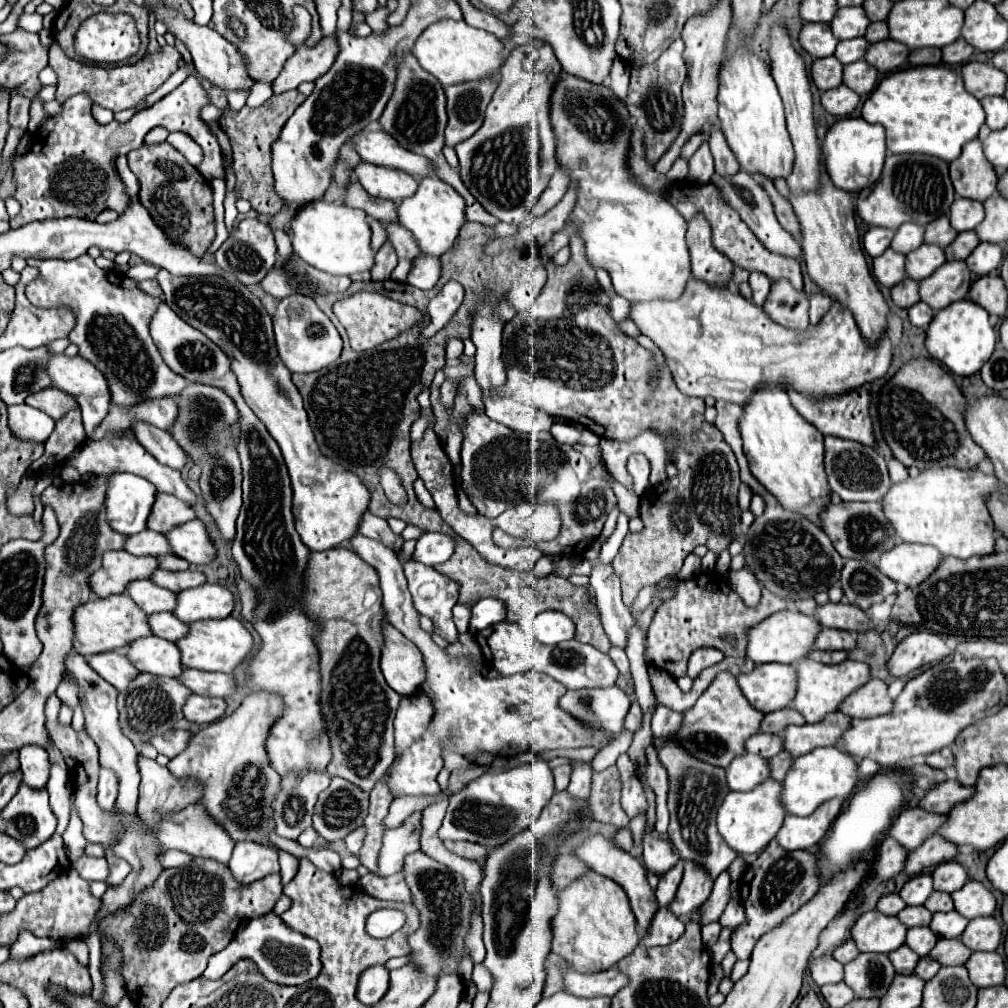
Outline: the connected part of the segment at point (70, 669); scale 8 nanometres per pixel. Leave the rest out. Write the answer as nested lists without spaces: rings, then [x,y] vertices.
[[[69,655],[65,661],[65,675],[75,679],[79,683],[79,695],[87,699],[83,705],[85,713],[85,729],[95,739],[99,747],[99,763],[105,769],[111,769],[119,777],[119,797],[117,797],[117,809],[123,815],[133,815],[137,807],[137,789],[139,789],[139,769],[137,769],[137,749],[135,745],[121,733],[119,717],[117,717],[117,689],[107,683],[103,677],[99,677],[91,665],[87,665],[87,659],[83,655]]]

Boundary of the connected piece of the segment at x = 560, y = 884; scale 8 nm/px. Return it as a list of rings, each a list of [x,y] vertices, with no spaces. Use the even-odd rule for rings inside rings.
[[[561,853],[553,871],[551,871],[551,881],[555,883],[557,889],[565,889],[571,881],[579,879],[583,873],[587,873],[587,865],[577,861],[575,855],[571,853]]]

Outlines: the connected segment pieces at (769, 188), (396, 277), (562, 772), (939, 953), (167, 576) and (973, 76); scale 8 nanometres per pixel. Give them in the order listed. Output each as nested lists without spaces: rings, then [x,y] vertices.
[[[761,179],[761,185],[771,195],[771,201],[773,201],[773,207],[775,207],[775,215],[777,215],[779,223],[783,225],[783,229],[787,229],[799,241],[799,233],[801,233],[799,219],[795,217],[795,211],[791,209],[791,203],[777,193],[777,189],[771,185],[771,181],[763,181]]]
[[[401,259],[399,261],[399,265],[393,269],[393,273],[391,273],[391,279],[393,281],[405,281],[405,277],[407,277],[407,273],[409,273],[409,269],[411,269],[411,261],[407,261],[407,259]]]
[[[561,765],[553,769],[555,775],[555,791],[563,791],[569,785],[569,777],[571,777],[571,765]]]
[[[939,939],[929,955],[941,965],[965,965],[971,951],[961,943],[961,939]]]
[[[157,569],[153,573],[151,581],[155,581],[157,585],[175,593],[175,591],[183,591],[189,587],[199,587],[199,585],[207,583],[207,577],[199,571],[163,571],[163,569]]]
[[[965,63],[961,73],[963,73],[965,89],[977,99],[1005,93],[1007,75],[995,69],[991,63]]]

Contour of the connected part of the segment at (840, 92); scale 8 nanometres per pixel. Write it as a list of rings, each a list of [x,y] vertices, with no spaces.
[[[839,85],[835,89],[829,89],[821,95],[821,105],[827,113],[831,115],[839,115],[839,117],[845,117],[849,115],[857,105],[859,105],[861,97],[851,91],[847,85]]]

